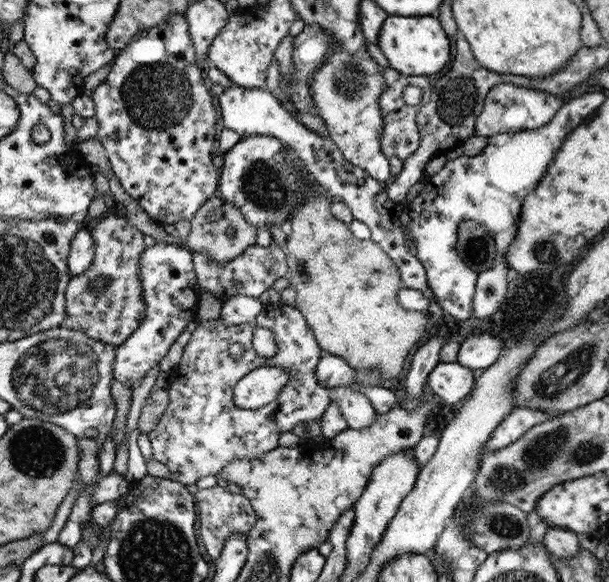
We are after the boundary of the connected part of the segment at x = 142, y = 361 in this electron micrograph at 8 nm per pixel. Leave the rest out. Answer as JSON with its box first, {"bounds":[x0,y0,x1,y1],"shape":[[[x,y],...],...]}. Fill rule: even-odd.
{"bounds":[115,238,197,387],"shape":[[[179,238],[176,243],[157,241],[155,245],[144,249],[144,252],[140,255],[140,280],[142,281],[145,297],[143,323],[123,344],[116,346],[115,379],[127,384],[129,387],[139,385],[149,369],[167,355],[167,351],[173,345],[173,341],[181,335],[185,325],[195,318],[195,311],[197,311],[195,259],[192,257],[192,251],[184,247]]]}

